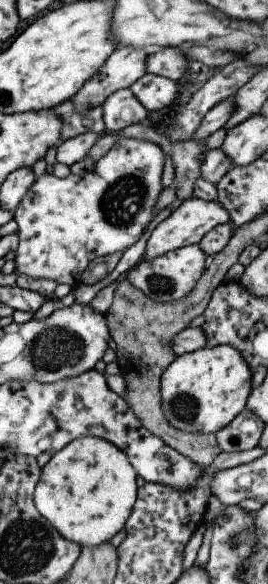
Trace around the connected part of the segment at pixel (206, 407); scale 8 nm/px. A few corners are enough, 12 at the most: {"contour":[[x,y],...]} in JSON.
{"contour":[[220,343],[176,356],[158,381],[179,435],[244,410],[251,369]]}

